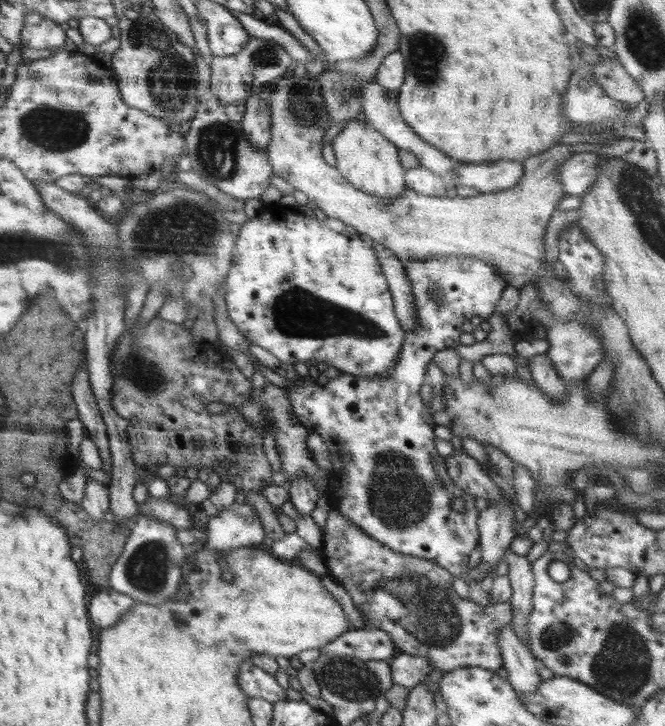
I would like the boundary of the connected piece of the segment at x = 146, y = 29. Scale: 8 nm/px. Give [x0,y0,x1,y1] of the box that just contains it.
[112,13,198,125]

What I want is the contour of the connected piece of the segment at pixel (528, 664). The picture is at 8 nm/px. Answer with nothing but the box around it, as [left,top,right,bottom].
[497,623,543,692]

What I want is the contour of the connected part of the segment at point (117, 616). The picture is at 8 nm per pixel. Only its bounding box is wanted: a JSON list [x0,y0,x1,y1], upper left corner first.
[88,588,135,631]

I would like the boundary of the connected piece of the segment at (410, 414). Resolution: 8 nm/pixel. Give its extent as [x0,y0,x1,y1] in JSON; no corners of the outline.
[249,255,507,577]

